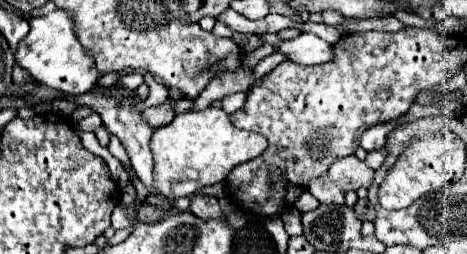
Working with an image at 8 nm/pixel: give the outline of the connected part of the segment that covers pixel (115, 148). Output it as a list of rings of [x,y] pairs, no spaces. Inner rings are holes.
[[[114,135],[110,136],[110,143],[107,148],[110,153],[115,156],[122,164],[124,164],[127,168],[131,168],[130,159],[124,147],[121,145],[119,139]]]

